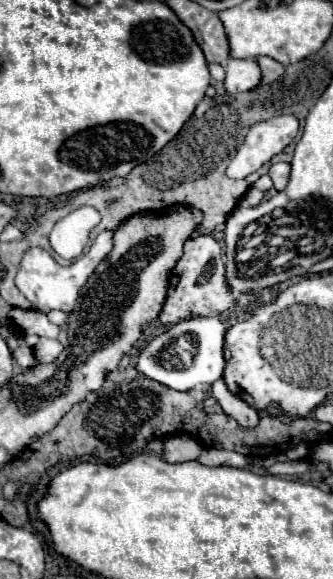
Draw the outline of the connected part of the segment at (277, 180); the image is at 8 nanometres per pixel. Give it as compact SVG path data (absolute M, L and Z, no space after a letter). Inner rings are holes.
M277 162L269 168L269 176L273 180L273 186L275 190L283 190L289 182L289 172L291 172L291 166L287 162Z

